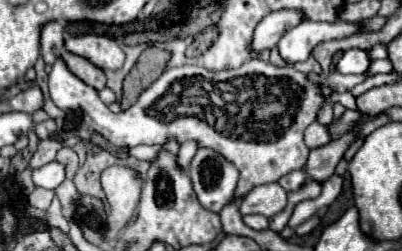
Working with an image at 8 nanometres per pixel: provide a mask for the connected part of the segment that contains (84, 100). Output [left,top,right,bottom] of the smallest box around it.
[48,57,328,199]

